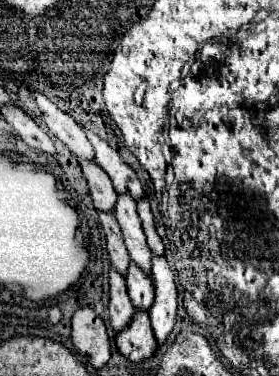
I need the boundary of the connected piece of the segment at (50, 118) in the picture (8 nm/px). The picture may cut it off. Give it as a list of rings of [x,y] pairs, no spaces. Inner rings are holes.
[[[35,93],[37,105],[45,117],[45,125],[49,127],[49,131],[63,143],[69,147],[69,151],[81,159],[81,161],[93,161],[95,159],[95,151],[93,145],[87,141],[87,135],[83,131],[81,125],[77,125],[73,121],[71,115],[63,113],[55,103],[51,103],[43,93]]]

